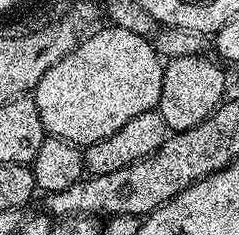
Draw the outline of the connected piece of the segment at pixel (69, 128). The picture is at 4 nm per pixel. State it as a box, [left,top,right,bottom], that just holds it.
[31,25,163,147]

